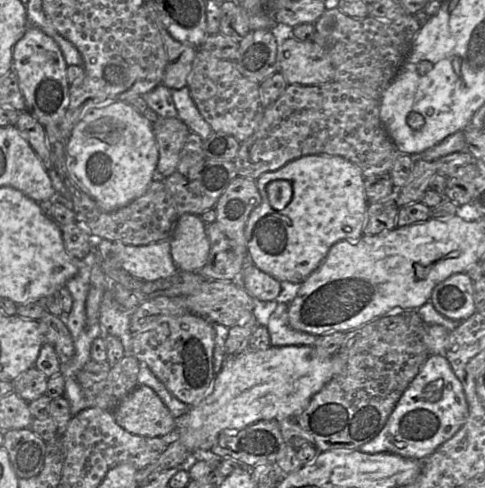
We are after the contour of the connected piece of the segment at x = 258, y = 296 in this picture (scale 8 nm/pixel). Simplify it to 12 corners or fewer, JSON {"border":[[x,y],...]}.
{"border":[[249,261],[241,276],[255,300],[276,300],[280,281]]}

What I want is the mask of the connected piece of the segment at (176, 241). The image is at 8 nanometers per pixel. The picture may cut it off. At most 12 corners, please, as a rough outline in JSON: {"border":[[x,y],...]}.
{"border":[[180,215],[170,244],[179,271],[199,271],[210,251],[199,215]]}

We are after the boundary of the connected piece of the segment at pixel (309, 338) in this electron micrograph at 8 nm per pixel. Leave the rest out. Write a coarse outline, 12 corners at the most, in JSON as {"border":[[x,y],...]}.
{"border":[[280,302],[267,330],[271,346],[314,347],[317,336],[293,329]]}

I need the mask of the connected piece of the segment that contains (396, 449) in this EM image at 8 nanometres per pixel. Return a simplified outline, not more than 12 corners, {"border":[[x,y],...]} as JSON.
{"border":[[431,354],[359,450],[423,461],[467,415],[462,383]]}

